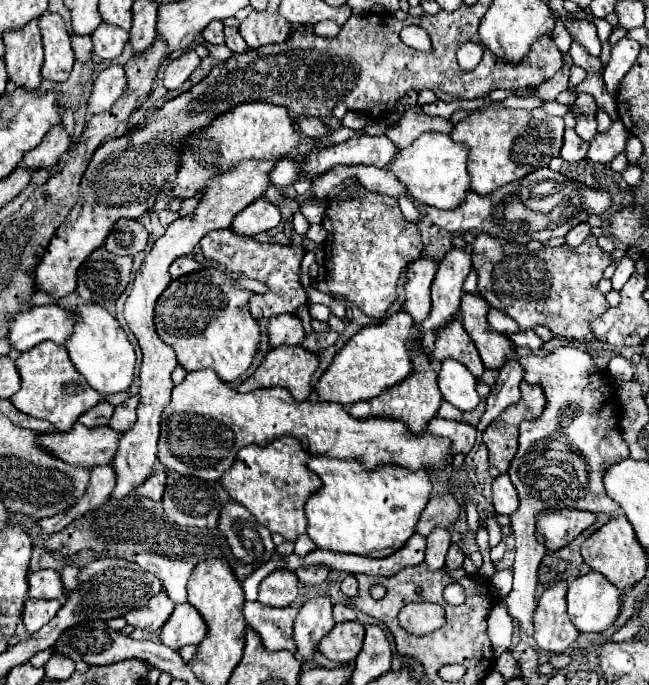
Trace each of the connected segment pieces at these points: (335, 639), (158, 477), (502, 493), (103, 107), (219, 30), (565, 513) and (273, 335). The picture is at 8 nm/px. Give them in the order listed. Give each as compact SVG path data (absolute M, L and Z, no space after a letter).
M342 622L320 640L320 652L334 662L350 662L358 656L364 640L364 626L360 622Z
M154 472L152 476L148 476L146 484L136 490L136 494L146 496L150 500L162 500L164 486L166 486L166 472Z
M500 474L492 482L492 502L498 514L510 516L518 508L518 492L512 486L508 474Z
M112 64L104 68L96 80L92 94L88 98L88 114L102 114L112 108L112 104L122 96L126 90L126 78L124 78L124 68L118 64Z
M214 22L214 26L210 24L210 28L206 28L202 32L202 38L210 44L224 44L224 26L222 26L222 22Z
M548 510L536 516L536 536L546 546L546 550L554 552L568 546L580 532L596 522L592 512L582 510Z
M280 314L268 320L268 338L270 338L270 348L288 344L288 346L298 346L304 340L304 328L302 320L290 314Z

